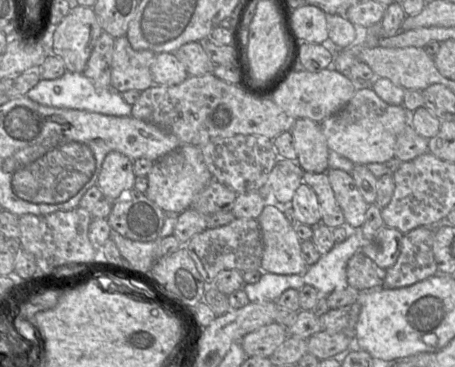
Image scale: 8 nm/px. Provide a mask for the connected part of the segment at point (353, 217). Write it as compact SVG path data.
M329 169L327 175L346 224L350 229L361 230L369 204L364 200L351 173L340 169Z

